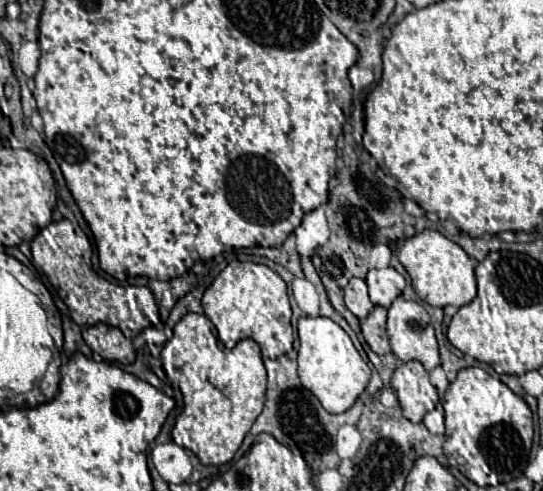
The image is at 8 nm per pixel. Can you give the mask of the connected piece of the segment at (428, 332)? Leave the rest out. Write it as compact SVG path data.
M397 297L393 301L393 305L389 307L389 317L387 317L387 335L389 335L389 343L391 343L391 351L397 355L397 359L401 361L419 361L427 371L435 369L441 361L439 361L439 349L437 349L437 339L435 339L435 331L431 325L431 317L429 313L415 301L407 301L403 297Z

